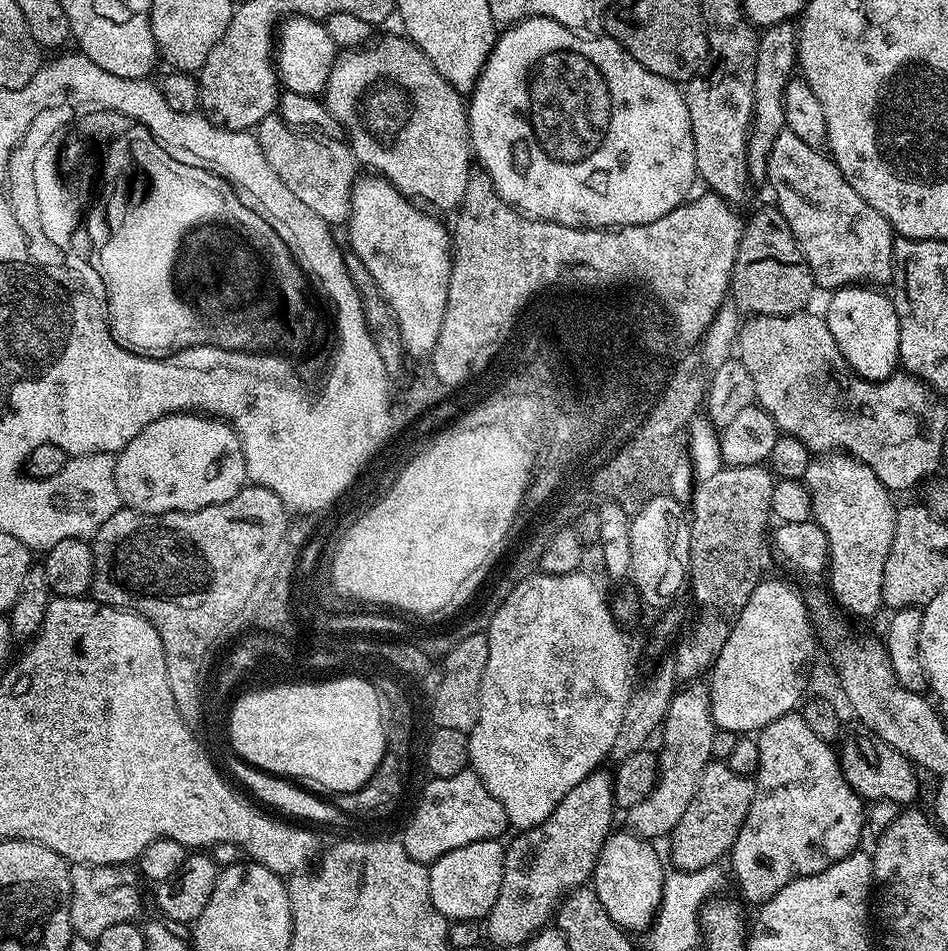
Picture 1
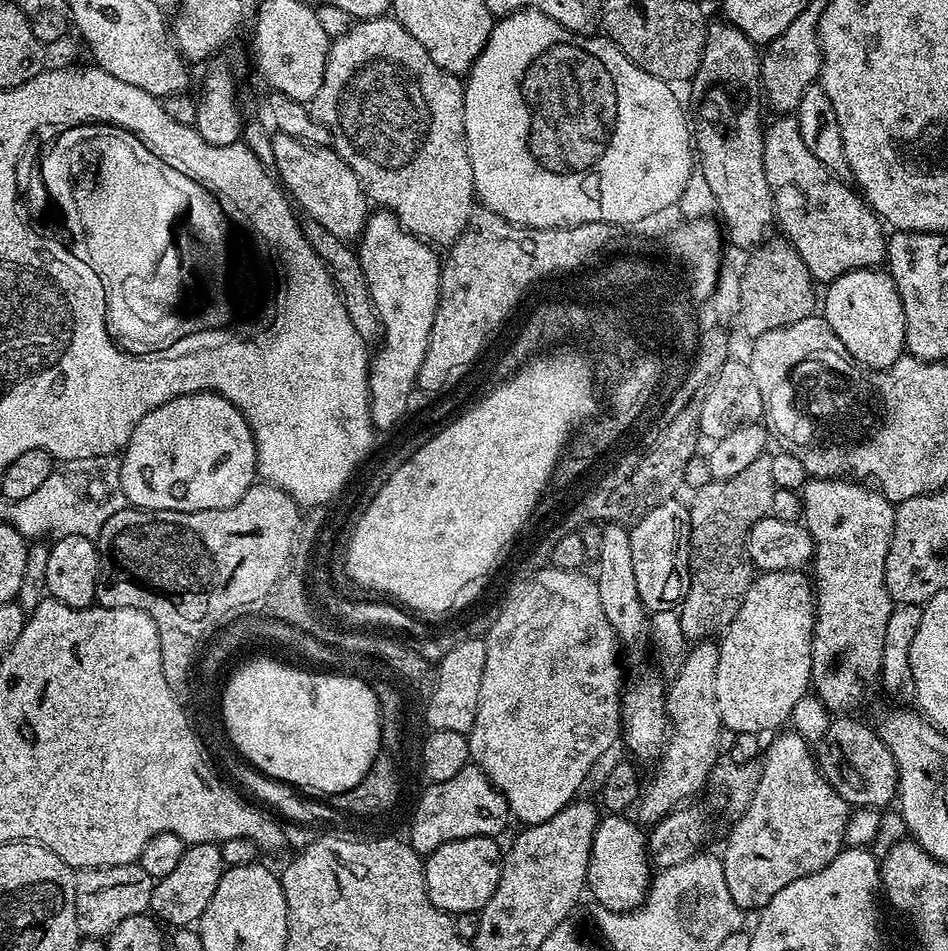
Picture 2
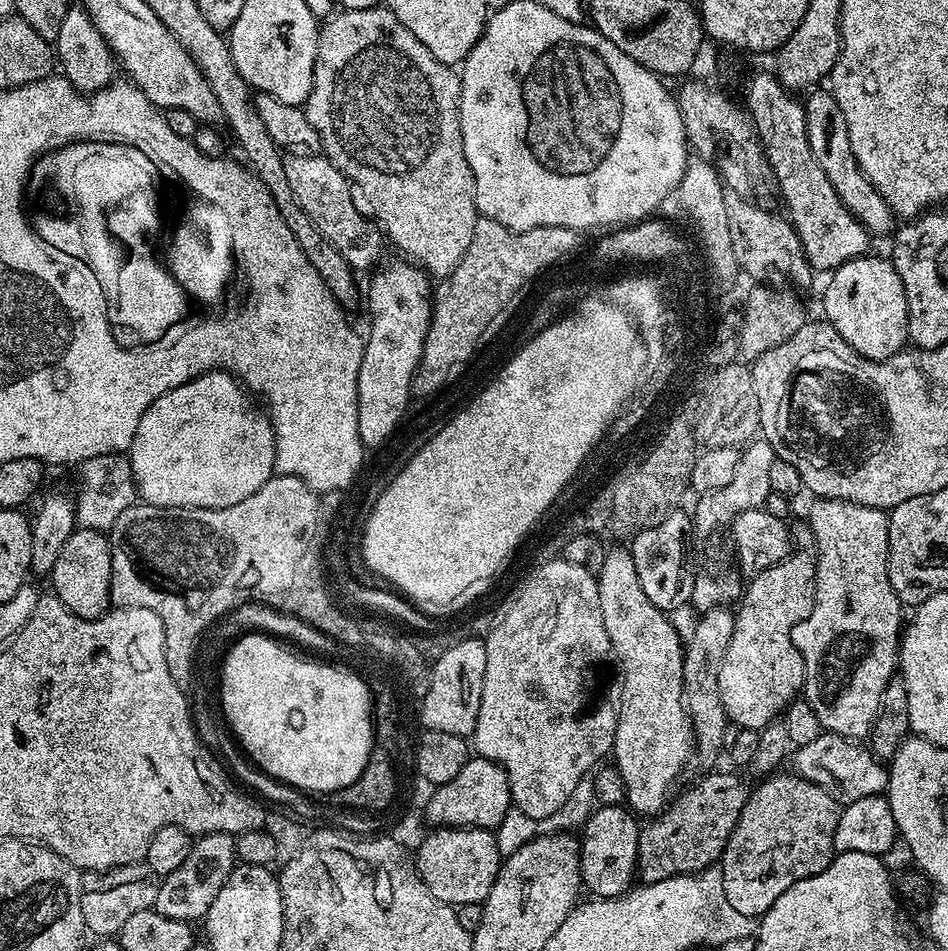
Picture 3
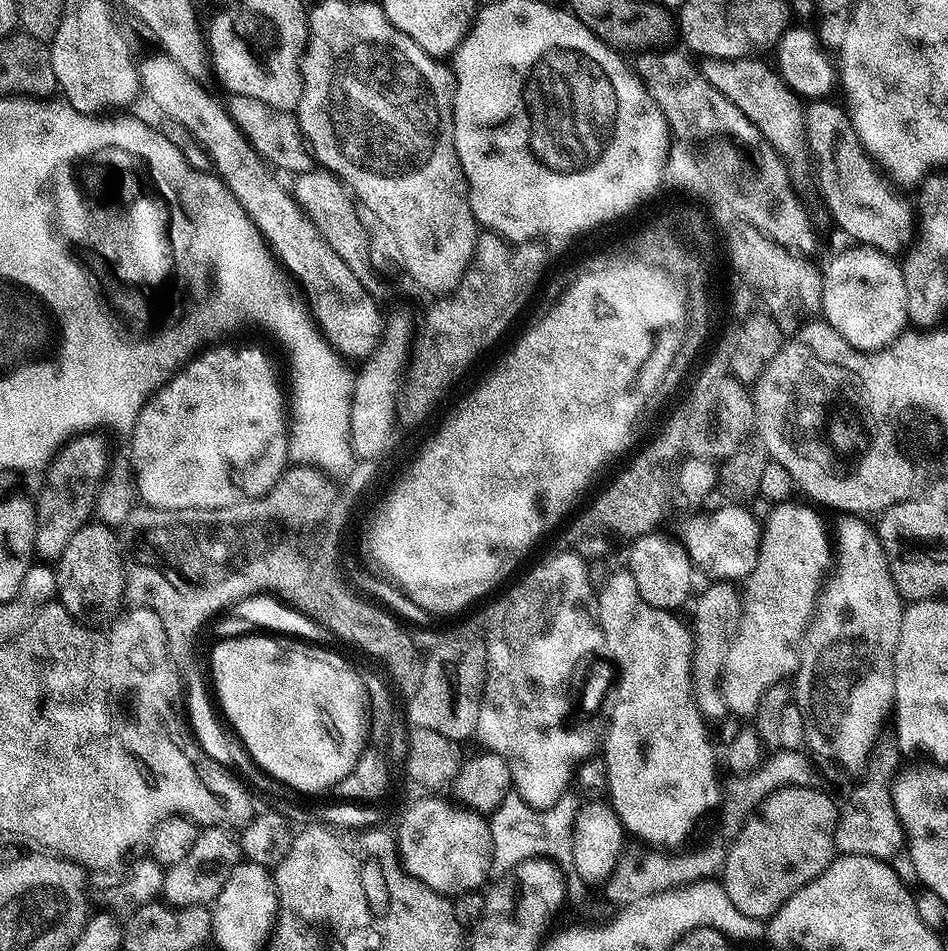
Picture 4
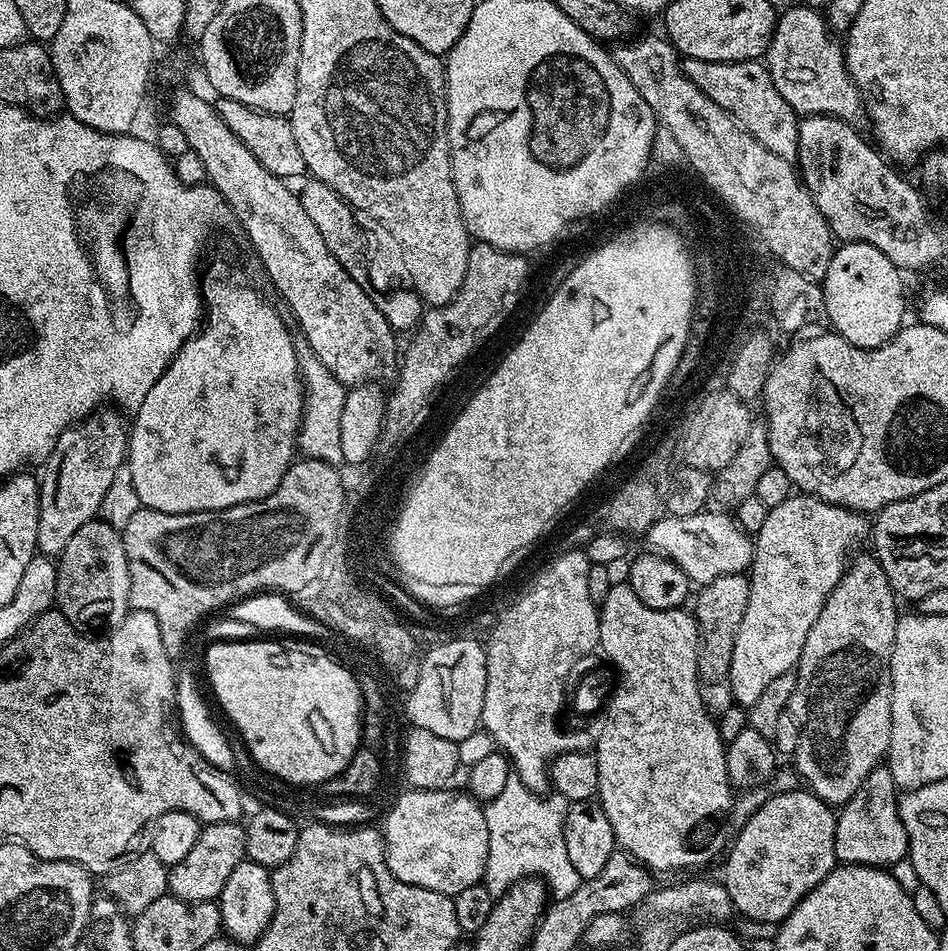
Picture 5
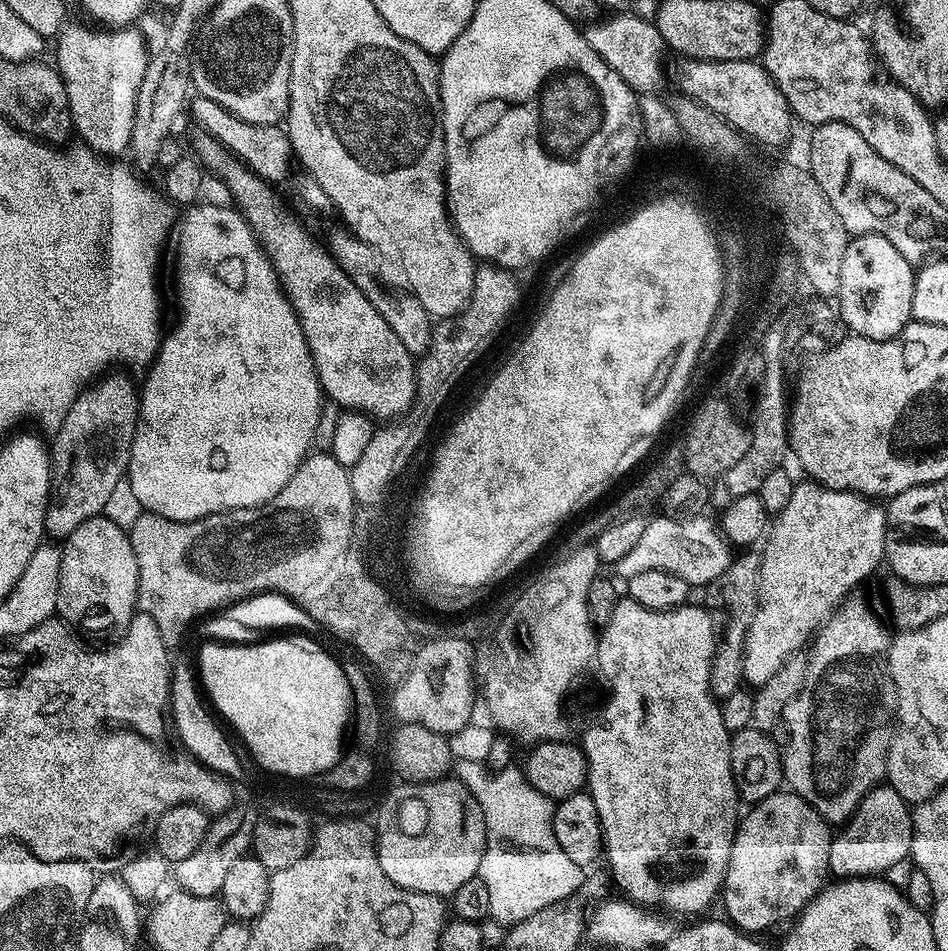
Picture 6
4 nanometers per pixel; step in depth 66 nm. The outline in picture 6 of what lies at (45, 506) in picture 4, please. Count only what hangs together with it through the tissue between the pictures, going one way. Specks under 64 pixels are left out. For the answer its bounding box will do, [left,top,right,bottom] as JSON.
[44,375,140,538]

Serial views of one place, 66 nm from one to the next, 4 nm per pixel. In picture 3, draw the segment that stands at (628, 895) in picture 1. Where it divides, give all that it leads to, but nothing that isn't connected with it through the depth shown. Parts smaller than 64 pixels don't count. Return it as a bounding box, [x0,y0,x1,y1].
[579,804,641,897]

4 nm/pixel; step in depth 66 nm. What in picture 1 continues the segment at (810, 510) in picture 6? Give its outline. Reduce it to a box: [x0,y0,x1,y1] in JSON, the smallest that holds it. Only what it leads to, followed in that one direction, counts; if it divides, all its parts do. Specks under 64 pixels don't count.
[710,579,816,734]

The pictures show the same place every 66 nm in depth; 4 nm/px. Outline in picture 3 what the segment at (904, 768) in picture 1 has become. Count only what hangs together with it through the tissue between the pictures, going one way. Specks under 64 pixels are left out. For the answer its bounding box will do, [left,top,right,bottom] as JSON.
[791,731,888,806]

